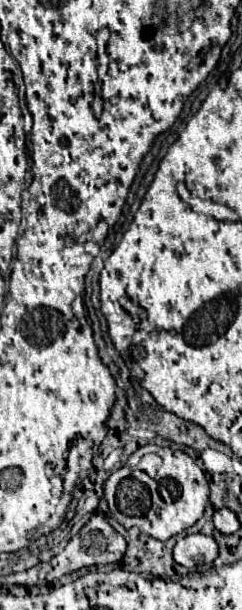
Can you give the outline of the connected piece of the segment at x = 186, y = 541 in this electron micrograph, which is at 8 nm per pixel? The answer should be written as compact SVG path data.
M203 533L179 537L173 547L173 559L183 567L197 567L211 563L217 557L217 543Z

